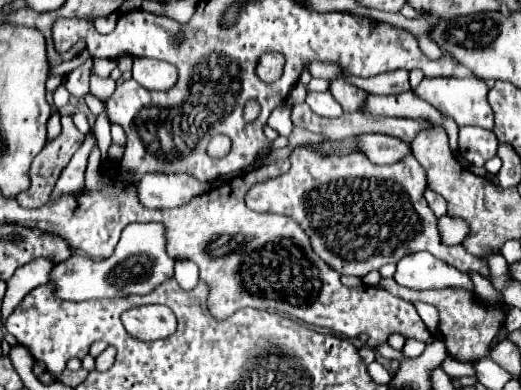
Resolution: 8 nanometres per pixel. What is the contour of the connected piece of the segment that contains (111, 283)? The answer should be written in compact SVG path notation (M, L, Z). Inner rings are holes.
M159 222L149 224L129 224L121 232L119 244L111 258L89 262L87 256L77 252L69 260L59 262L51 280L55 280L57 296L63 300L91 300L91 298L117 298L125 294L147 294L157 284L173 276L173 258L165 252L165 226Z

